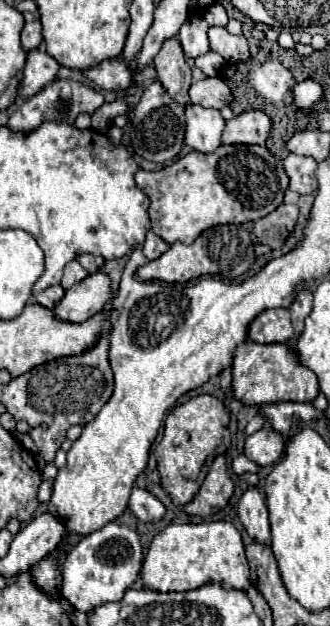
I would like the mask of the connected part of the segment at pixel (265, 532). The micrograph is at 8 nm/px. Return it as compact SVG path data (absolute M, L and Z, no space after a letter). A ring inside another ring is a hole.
M249 488L241 496L237 512L239 512L239 518L241 518L247 534L255 542L269 546L271 544L271 528L269 528L269 518L267 518L267 506L257 488Z

